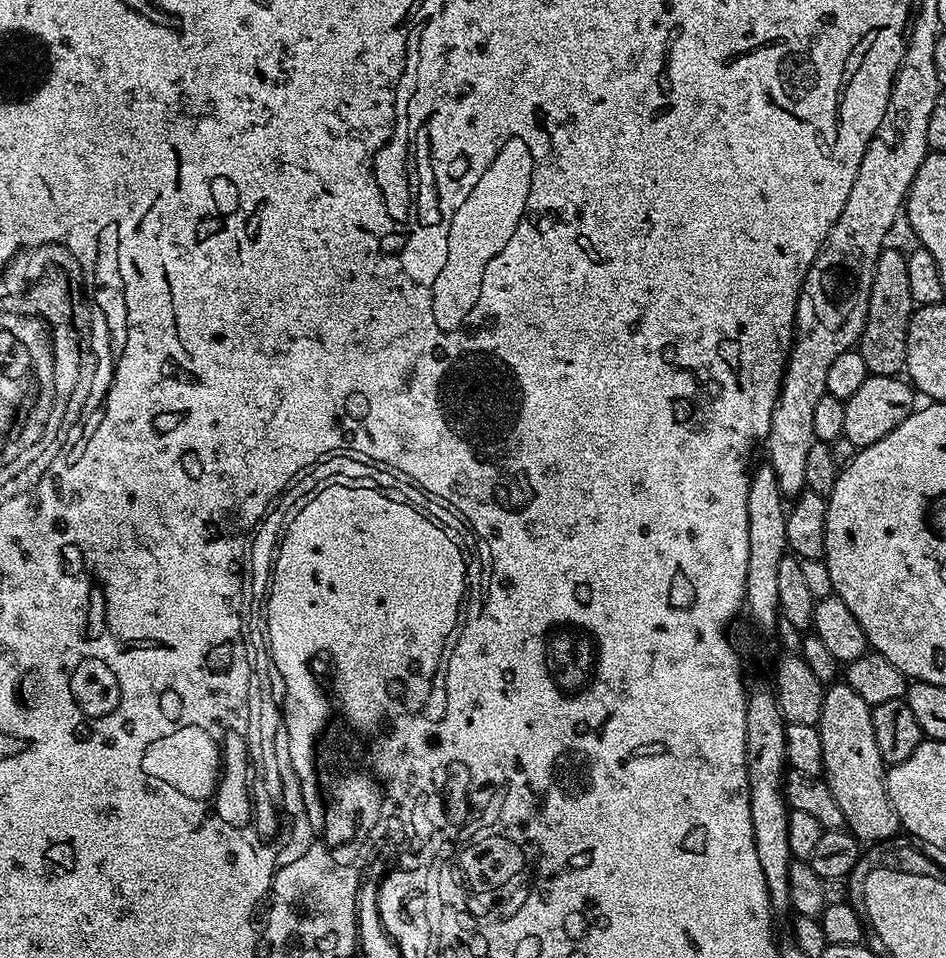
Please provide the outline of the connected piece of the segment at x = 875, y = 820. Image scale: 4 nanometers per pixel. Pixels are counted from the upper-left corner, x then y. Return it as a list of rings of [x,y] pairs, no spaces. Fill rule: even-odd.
[[[833,682],[824,689],[822,714],[818,725],[822,738],[824,759],[823,779],[834,794],[834,802],[842,806],[847,831],[857,840],[888,840],[902,825],[898,814],[888,801],[886,787],[886,765],[882,754],[878,754],[878,742],[874,742],[872,709],[850,686]]]

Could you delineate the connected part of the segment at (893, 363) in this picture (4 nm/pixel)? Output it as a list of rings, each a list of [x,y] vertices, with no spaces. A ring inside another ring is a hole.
[[[885,247],[876,260],[874,282],[870,286],[870,302],[866,310],[866,322],[858,341],[862,362],[874,376],[900,376],[908,362],[908,331],[914,311],[908,277],[908,258],[902,251]]]

